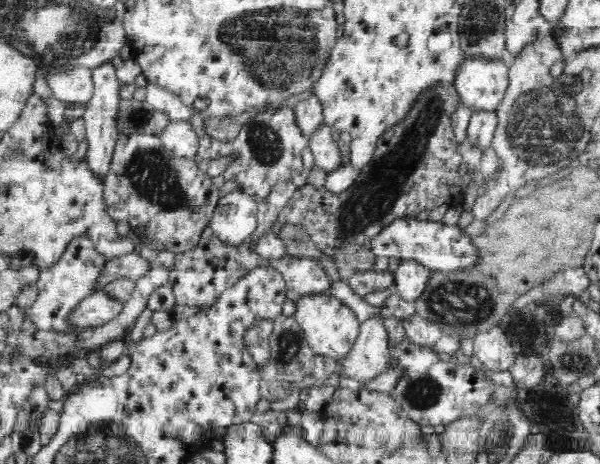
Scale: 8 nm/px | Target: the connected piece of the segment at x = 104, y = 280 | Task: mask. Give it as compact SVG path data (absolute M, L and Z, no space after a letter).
M136 250L127 255L110 258L103 273L98 277L95 290L103 290L110 281L120 279L132 279L135 283L151 271L150 261L140 256Z

